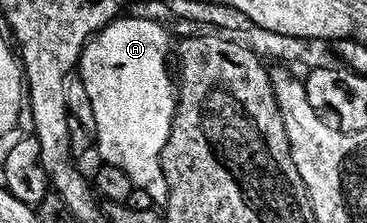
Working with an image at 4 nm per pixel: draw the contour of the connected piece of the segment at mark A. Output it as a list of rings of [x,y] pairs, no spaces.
[[[117,17],[88,40],[80,54],[78,76],[85,87],[106,87],[102,91],[86,91],[94,113],[94,151],[103,162],[114,165],[130,177],[133,187],[150,193],[153,204],[163,205],[168,201],[168,186],[162,173],[160,154],[170,137],[170,125],[176,112],[176,92],[170,74],[170,35],[163,27],[148,20]]]

